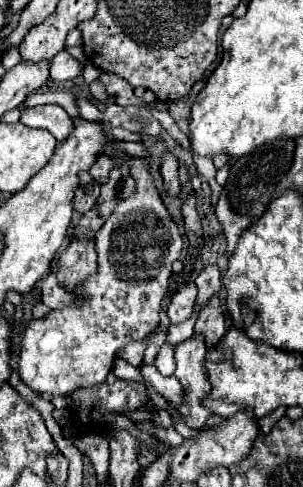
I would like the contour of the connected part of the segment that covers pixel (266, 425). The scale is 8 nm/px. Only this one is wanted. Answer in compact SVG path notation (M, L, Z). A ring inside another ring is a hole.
M282 406L282 408L276 408L274 412L270 412L270 414L266 414L264 418L260 418L260 420L256 420L258 422L258 428L260 428L260 432L262 434L268 434L270 430L272 430L272 426L284 416L284 412L286 412L286 408Z

